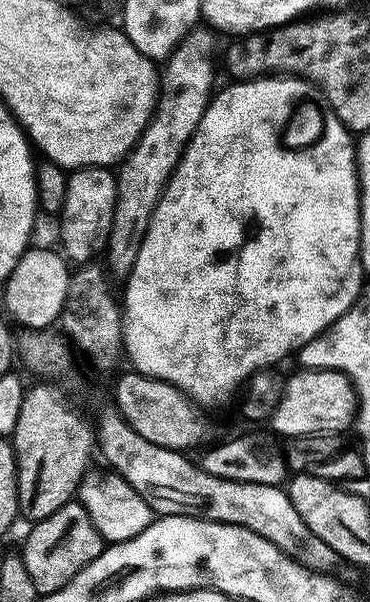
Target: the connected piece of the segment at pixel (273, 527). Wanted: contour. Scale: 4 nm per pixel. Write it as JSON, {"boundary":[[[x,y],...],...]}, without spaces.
{"boundary":[[[135,430],[131,431],[131,438],[127,438],[127,434],[111,434],[111,450],[107,450],[107,442],[97,442],[97,448],[102,459],[109,462],[112,465],[110,467],[142,497],[149,496],[151,488],[155,486],[199,496],[207,503],[213,502],[217,506],[217,510],[206,510],[213,512],[213,521],[243,526],[257,532],[307,570],[327,576],[341,566],[339,555],[311,532],[282,487],[221,480],[203,471],[200,466],[194,463],[192,465],[186,453],[151,444]]]}

